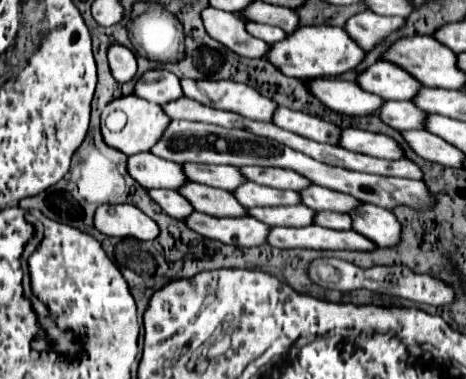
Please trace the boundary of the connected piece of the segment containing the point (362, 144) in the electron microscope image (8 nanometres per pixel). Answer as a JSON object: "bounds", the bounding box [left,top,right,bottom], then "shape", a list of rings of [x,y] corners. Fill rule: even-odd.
{"bounds":[340,126,404,160],"shape":[[[352,126],[344,128],[340,146],[354,150],[354,152],[368,154],[368,156],[386,158],[386,160],[404,158],[404,150],[400,148],[400,144],[394,138],[390,138],[386,134],[376,134],[376,132],[352,128]]]}

